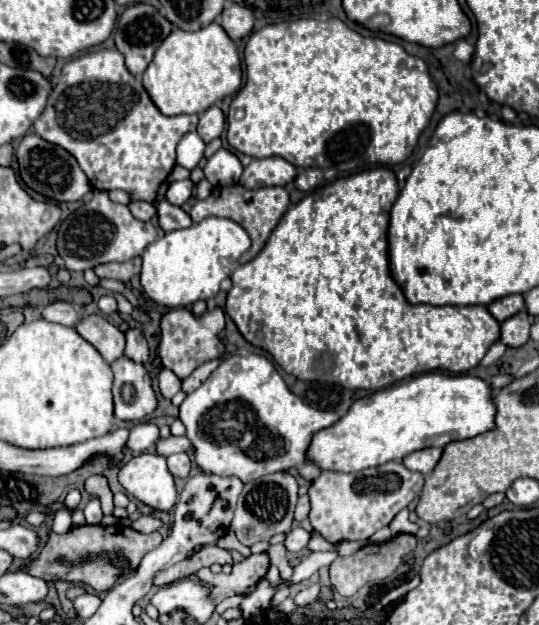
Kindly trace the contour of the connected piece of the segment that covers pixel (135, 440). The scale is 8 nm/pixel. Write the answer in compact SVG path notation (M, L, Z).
M139 422L131 428L127 446L133 452L143 452L149 446L153 446L157 442L157 438L159 438L159 428L153 422Z

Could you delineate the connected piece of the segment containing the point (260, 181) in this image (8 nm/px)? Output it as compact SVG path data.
M279 156L253 160L239 180L245 188L263 188L263 186L287 186L295 180L297 168Z

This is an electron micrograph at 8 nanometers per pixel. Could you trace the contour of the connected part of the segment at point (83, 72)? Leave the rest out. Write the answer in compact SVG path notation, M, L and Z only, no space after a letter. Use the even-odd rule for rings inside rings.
M97 50L67 62L61 70L59 82L61 84L53 88L47 100L45 112L33 124L35 134L73 154L95 190L125 190L131 196L131 202L153 202L159 186L167 180L175 166L175 148L179 140L183 134L197 128L197 116L161 114L143 84L131 72L127 72L123 54L119 50Z

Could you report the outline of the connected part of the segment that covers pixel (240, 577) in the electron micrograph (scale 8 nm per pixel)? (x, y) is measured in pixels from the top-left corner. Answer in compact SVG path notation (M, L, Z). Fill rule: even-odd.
M251 554L249 558L245 558L239 564L233 564L233 572L231 574L211 574L207 570L207 576L211 576L209 586L211 586L211 596L215 596L215 600L223 600L227 596L233 596L237 592L247 590L249 586L257 584L265 572L269 568L269 558L267 554Z

